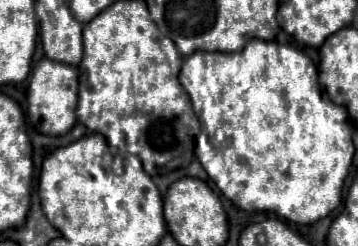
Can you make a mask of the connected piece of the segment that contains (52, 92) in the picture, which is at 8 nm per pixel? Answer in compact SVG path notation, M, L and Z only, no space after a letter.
M42 59L30 77L28 85L28 121L44 135L64 135L76 123L78 105L78 69L58 61Z

